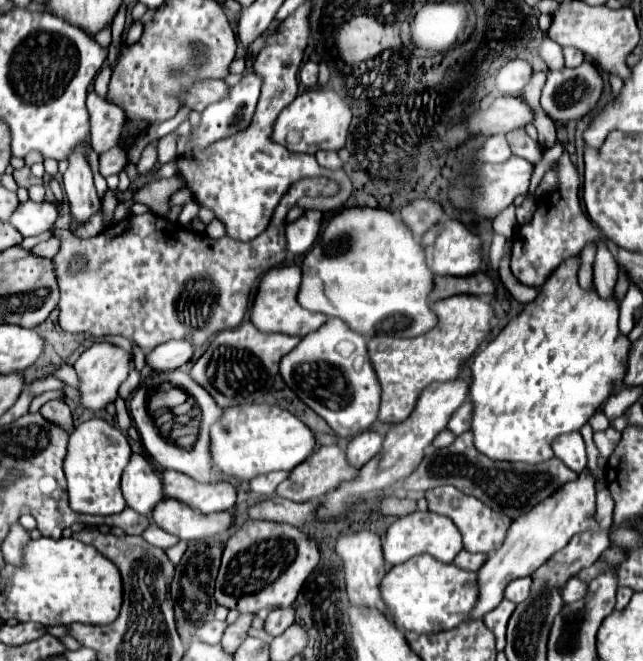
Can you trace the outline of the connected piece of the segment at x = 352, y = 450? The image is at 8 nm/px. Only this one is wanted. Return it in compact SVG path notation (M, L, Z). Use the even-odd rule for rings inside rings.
M367 430L367 432L361 432L357 438L353 438L347 446L347 458L349 458L349 464L355 466L355 468L361 468L365 466L373 456L377 456L381 452L381 446L383 446L383 436L373 432L373 430Z

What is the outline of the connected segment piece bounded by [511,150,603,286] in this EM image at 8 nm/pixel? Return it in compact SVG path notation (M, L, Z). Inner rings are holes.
M563 150L561 158L557 160L557 188L547 194L547 204L541 204L541 210L535 210L533 218L527 224L519 226L521 248L513 248L511 256L511 272L513 276L525 286L541 286L553 270L563 260L579 256L587 244L599 244L603 240L601 230L597 230L589 218L583 214L579 206L579 174L573 162L569 160L567 150ZM557 202L557 204L549 204Z

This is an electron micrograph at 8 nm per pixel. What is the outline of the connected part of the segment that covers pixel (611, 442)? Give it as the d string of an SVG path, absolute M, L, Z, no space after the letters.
M607 428L605 432L595 432L595 446L599 448L599 454L605 460L609 460L615 446L619 444L619 440L621 440L621 434L617 430L613 430L613 428Z

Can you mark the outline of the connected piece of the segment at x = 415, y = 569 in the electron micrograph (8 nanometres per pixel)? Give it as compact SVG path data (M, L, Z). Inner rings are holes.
M413 556L411 560L393 566L381 580L381 598L387 604L391 622L401 632L431 634L459 626L465 614L477 602L477 574L457 568L455 564L437 562L433 556Z

